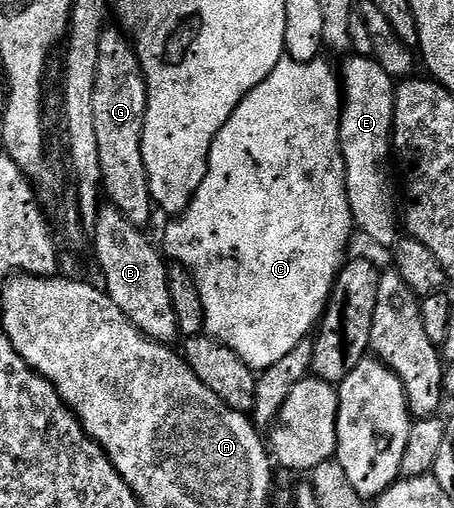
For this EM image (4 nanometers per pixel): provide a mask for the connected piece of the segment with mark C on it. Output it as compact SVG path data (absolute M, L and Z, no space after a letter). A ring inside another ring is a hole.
M283 57L268 73L268 77L240 101L224 125L220 133L214 139L208 161L208 173L195 193L193 202L188 209L173 220L174 223L166 231L161 246L167 260L175 264L187 267L194 274L196 285L200 289L200 297L204 305L204 317L206 318L206 331L210 338L218 339L240 361L244 361L255 373L267 371L276 361L288 357L300 341L304 341L317 328L322 312L326 310L330 302L330 293L334 290L334 282L338 280L338 273L347 262L346 246L350 243L350 234L355 234L354 218L348 205L346 196L346 166L340 149L340 121L342 120L342 89L339 76L325 63L325 58L319 57L310 63L292 61Z

